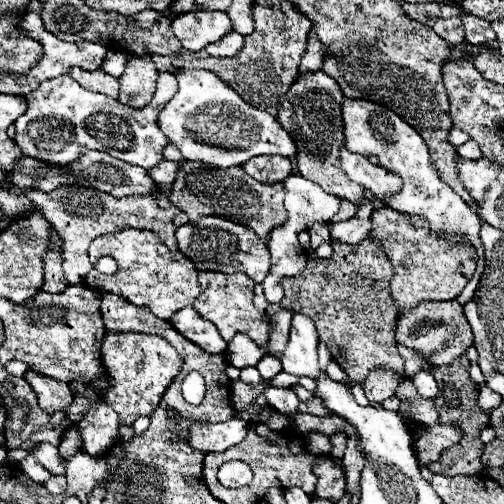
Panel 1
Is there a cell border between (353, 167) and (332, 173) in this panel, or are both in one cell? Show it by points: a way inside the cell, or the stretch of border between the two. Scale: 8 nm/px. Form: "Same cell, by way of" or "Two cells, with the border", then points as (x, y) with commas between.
Two cells, with the border (345, 147), (340, 148), (338, 158), (342, 170), (352, 182), (357, 182), (361, 187), (369, 191), (370, 198)

